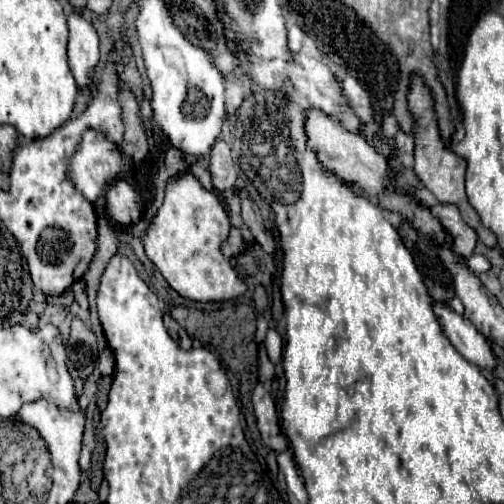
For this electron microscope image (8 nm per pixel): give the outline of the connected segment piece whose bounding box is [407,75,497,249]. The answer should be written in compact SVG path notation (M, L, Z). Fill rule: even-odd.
M413 75L411 77L411 89L409 89L409 95L407 95L407 101L409 101L409 109L417 121L415 125L415 139L417 139L417 147L415 147L415 173L417 177L421 179L421 183L441 201L441 203L453 203L459 207L461 211L461 217L463 221L473 227L479 235L479 239L487 245L487 247L497 247L497 237L493 231L489 231L477 211L469 205L467 201L467 195L465 195L465 171L467 171L467 161L455 153L451 153L449 149L445 149L443 141L441 141L441 135L439 135L439 129L437 129L437 121L435 121L435 111L433 111L433 99L431 99L431 93L429 89L425 87L423 79L419 75Z

